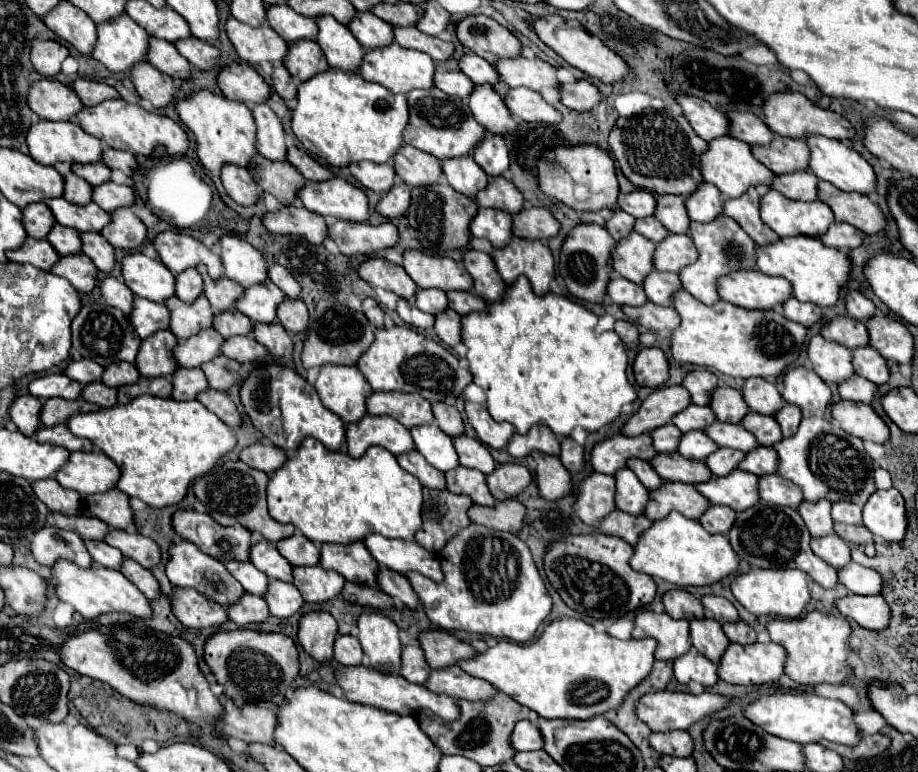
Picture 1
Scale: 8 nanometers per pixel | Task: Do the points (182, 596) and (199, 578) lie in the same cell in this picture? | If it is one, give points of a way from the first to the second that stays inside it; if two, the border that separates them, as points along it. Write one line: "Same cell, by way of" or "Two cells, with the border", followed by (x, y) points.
Two cells, with the border (175, 586), (192, 587), (226, 608)

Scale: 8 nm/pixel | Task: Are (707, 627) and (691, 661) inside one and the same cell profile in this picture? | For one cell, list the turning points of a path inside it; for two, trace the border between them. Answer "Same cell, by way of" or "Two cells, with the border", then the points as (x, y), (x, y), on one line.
Two cells, with the border (692, 646), (695, 647), (697, 651), (700, 651), (703, 655), (705, 655), (707, 659), (710, 659), (711, 661), (713, 661), (713, 663), (717, 664)

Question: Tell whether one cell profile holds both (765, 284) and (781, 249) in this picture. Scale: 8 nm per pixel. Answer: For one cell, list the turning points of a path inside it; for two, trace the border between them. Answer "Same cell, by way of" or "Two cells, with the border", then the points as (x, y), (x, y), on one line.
Two cells, with the border (757, 270), (762, 271), (767, 275), (779, 276), (787, 279), (787, 281), (789, 281), (792, 287), (792, 297)

